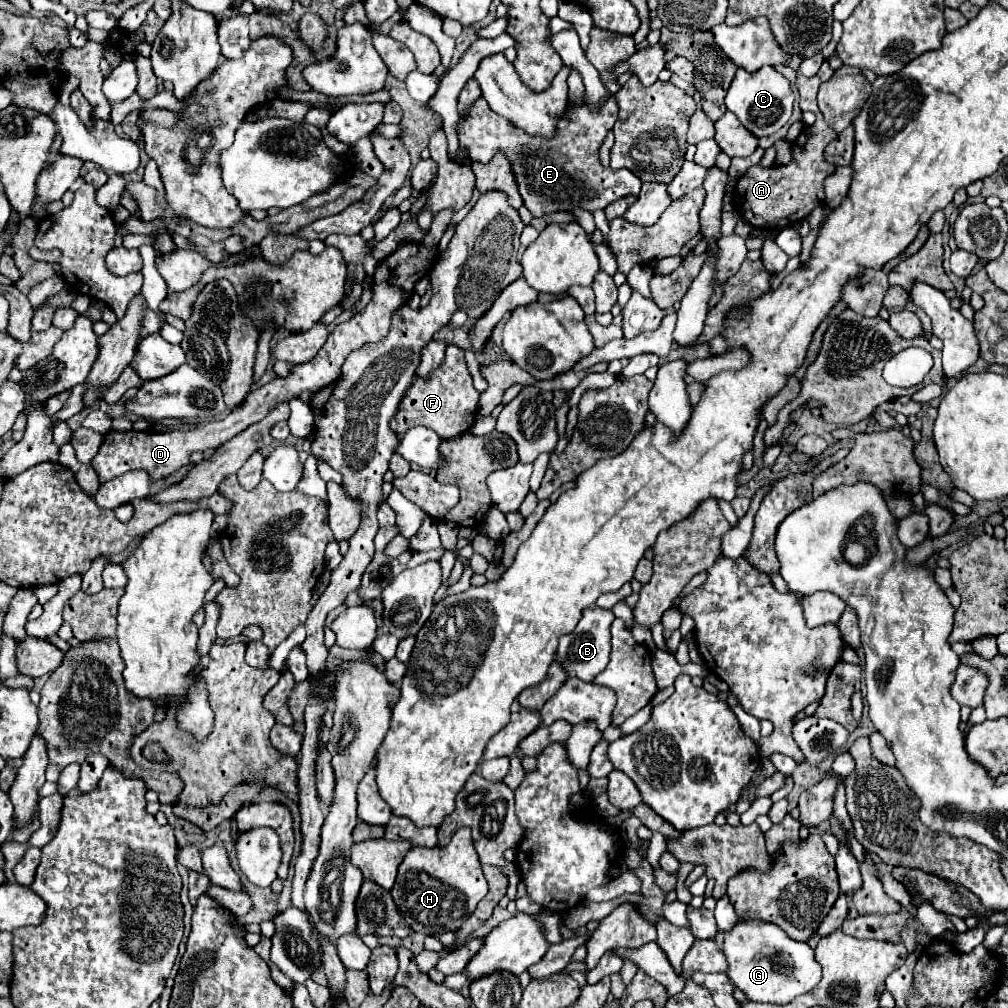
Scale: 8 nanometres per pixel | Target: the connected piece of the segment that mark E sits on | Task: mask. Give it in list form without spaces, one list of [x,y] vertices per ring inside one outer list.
[[[613,95],[595,111],[585,101],[567,107],[559,119],[555,139],[543,141],[537,135],[519,131],[511,121],[493,113],[487,101],[479,97],[469,109],[469,117],[457,129],[459,145],[467,151],[469,159],[477,163],[489,163],[497,153],[505,153],[517,179],[521,199],[533,217],[575,209],[593,213],[621,197],[639,195],[641,191],[641,181],[629,169],[613,171],[599,161],[599,147],[617,121],[617,111],[619,107]]]

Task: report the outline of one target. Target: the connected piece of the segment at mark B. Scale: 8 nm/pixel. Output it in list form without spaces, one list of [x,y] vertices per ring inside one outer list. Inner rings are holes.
[[[589,607],[583,611],[581,621],[577,623],[575,631],[569,635],[563,635],[559,639],[559,647],[557,647],[557,661],[561,663],[561,667],[565,669],[567,675],[573,675],[581,681],[593,681],[595,675],[599,675],[607,663],[609,663],[609,651],[611,651],[611,621],[615,619],[615,615],[607,609],[599,609],[599,607]]]

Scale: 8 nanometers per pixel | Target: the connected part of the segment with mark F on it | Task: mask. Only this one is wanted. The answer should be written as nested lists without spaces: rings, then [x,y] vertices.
[[[449,345],[445,353],[447,355],[443,363],[439,365],[439,369],[431,371],[431,377],[427,379],[415,377],[413,385],[405,391],[399,403],[399,411],[395,413],[395,419],[389,423],[391,431],[395,431],[397,435],[403,435],[411,427],[425,425],[433,429],[441,439],[451,439],[469,431],[471,425],[475,423],[479,393],[475,391],[473,379],[467,371],[465,353],[457,345]]]

